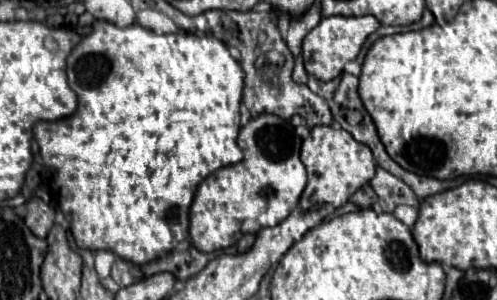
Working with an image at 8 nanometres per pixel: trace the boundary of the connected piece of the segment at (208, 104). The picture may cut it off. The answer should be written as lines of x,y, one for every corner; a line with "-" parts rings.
96,21
92,33
80,41
70,57
68,57
68,83
78,95
78,111
66,119
60,121
38,121
34,125
34,137
40,145
40,155
44,161
44,167
52,173
54,189
58,193
58,207
66,215
70,223
70,231
82,249
106,249
118,255
124,261
132,261
136,265
150,263
158,259
160,255
172,251
178,243
188,239
188,225
190,225
190,205
194,199
194,193
210,173
214,173
220,167
232,165
242,161
242,149
236,145
236,137
240,131
240,99
242,99
242,87
244,87
244,71
240,63
228,53
226,45
216,39
214,35
156,35
150,29
144,29
140,25
130,25
126,29
118,29
116,25

